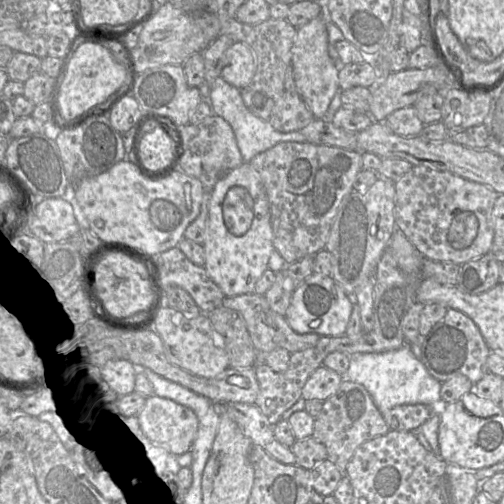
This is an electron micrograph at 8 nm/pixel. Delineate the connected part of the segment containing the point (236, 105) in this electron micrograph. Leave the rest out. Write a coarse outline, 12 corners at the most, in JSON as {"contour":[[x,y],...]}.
{"contour":[[221,76],[208,103],[231,126],[243,162],[281,142],[306,142],[254,115]]}

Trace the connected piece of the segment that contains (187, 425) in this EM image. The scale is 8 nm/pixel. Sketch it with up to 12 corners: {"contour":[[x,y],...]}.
{"contour":[[153,394],[137,417],[169,453],[191,450],[199,420]]}

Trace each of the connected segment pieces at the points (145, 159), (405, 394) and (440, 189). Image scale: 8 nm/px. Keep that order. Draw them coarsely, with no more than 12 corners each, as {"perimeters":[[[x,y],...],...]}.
{"perimeters":[[[161,128],[143,135],[139,154],[149,169],[171,163],[174,141]],[[409,344],[350,355],[343,378],[379,411],[443,406],[442,383]],[[415,165],[395,222],[425,258],[491,251],[499,194]]]}

